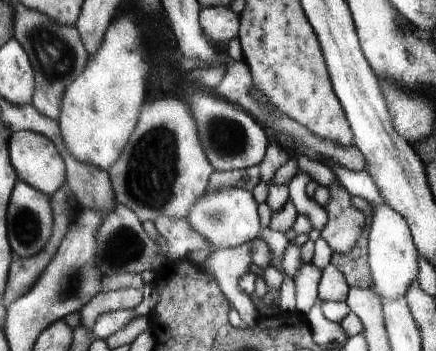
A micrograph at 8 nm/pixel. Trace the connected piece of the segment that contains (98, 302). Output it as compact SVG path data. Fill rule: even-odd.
M124 288L101 291L80 309L81 325L92 330L97 318L102 314L134 309L142 298L142 289Z

